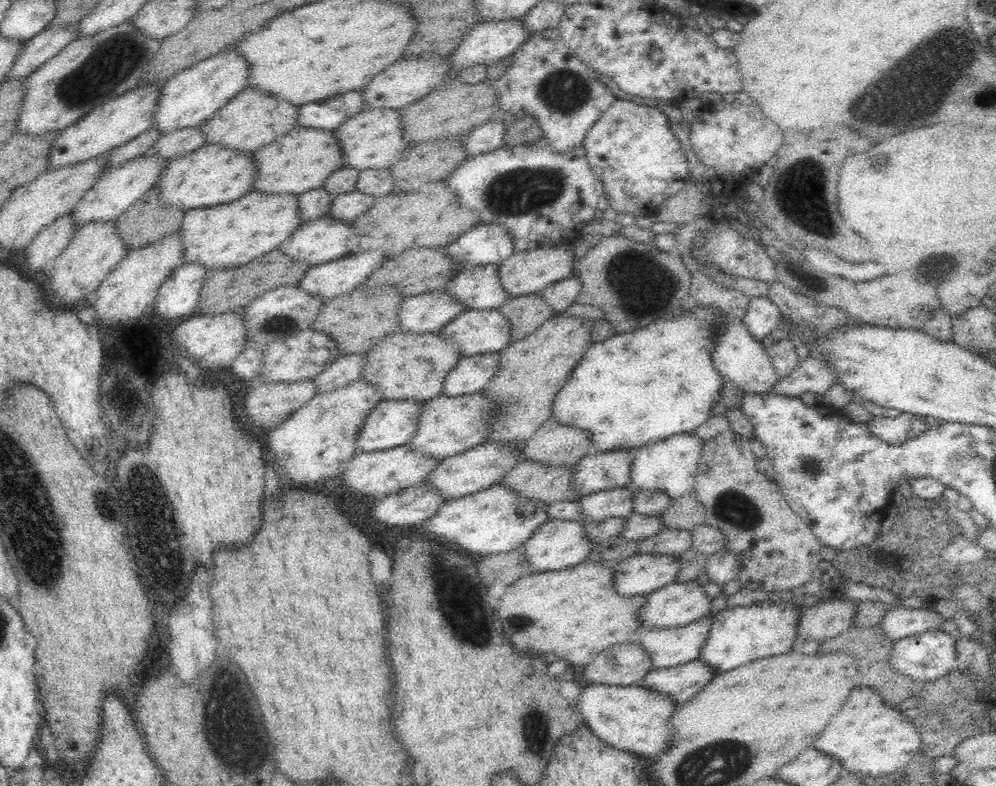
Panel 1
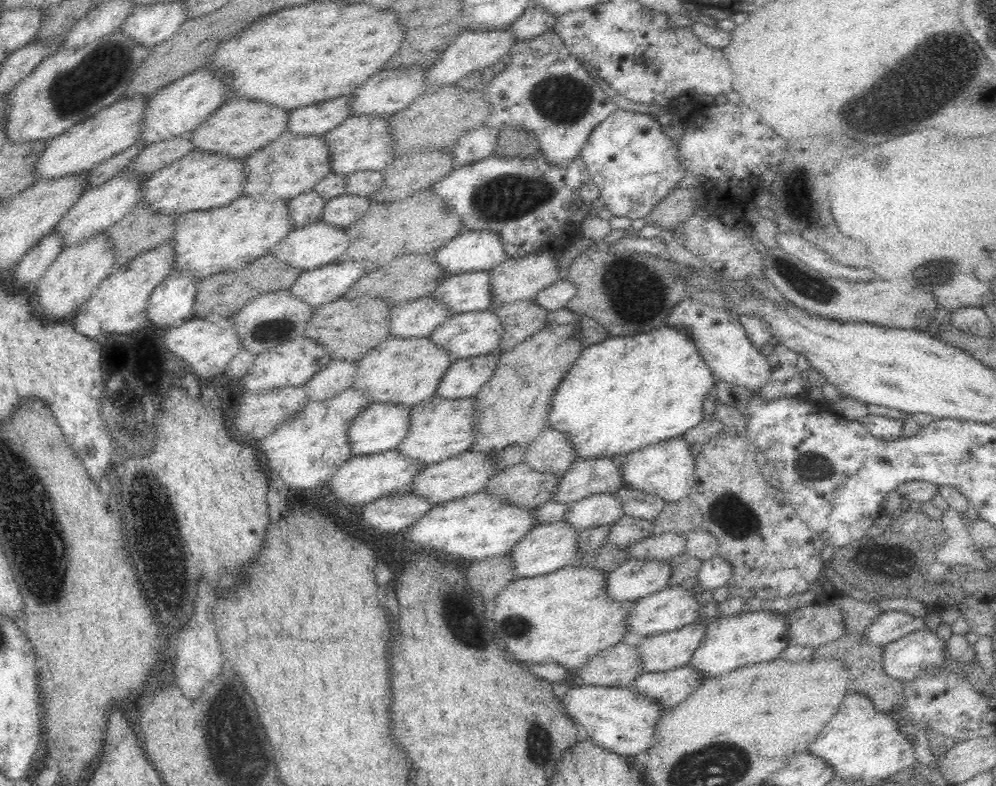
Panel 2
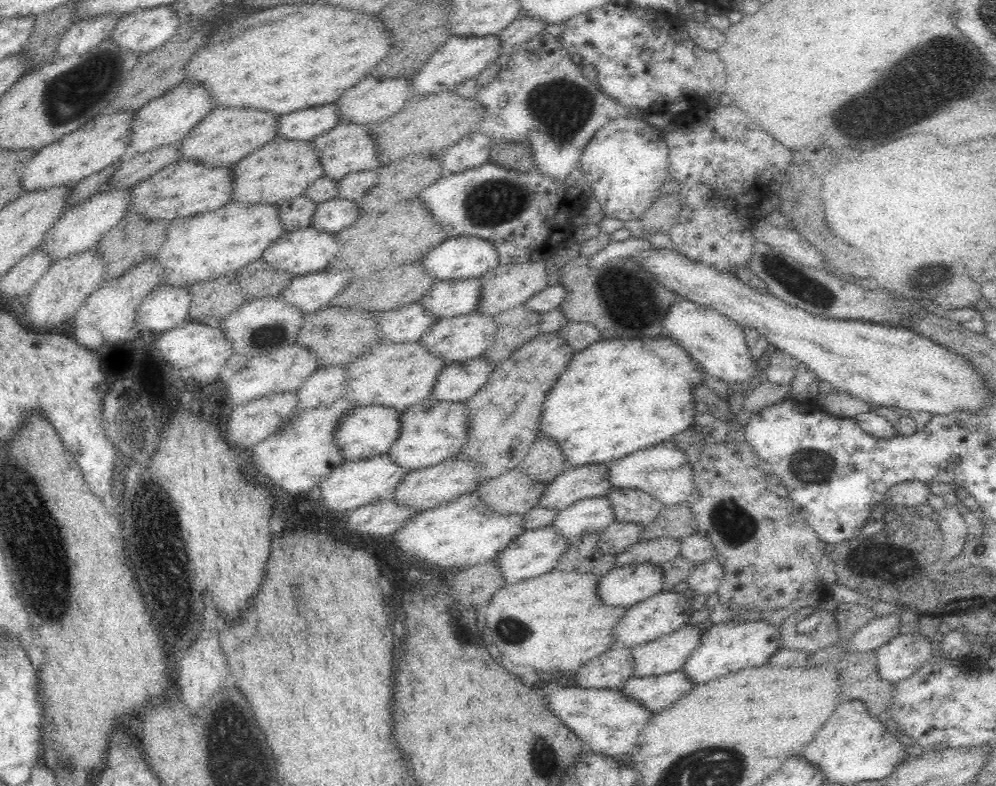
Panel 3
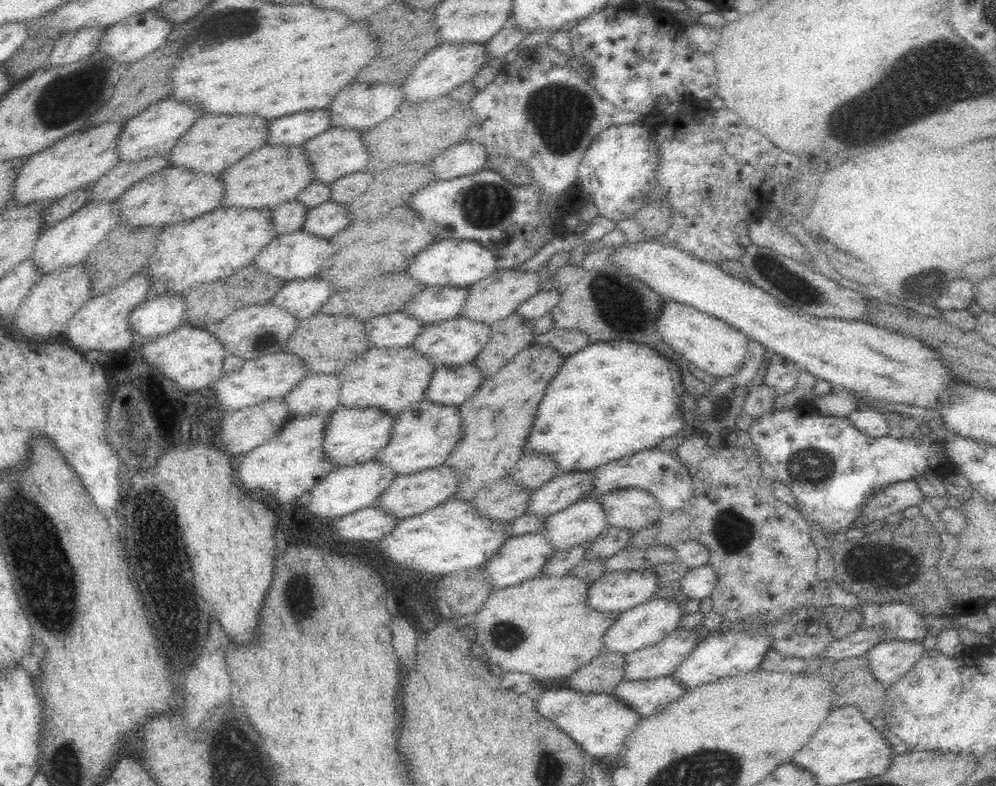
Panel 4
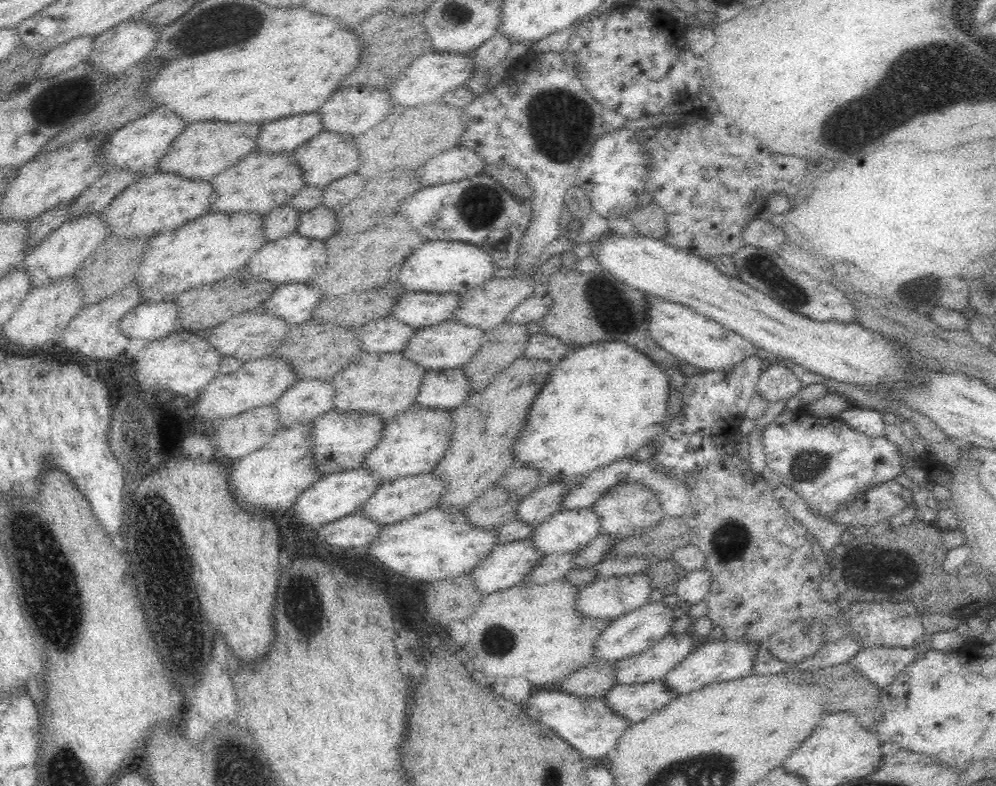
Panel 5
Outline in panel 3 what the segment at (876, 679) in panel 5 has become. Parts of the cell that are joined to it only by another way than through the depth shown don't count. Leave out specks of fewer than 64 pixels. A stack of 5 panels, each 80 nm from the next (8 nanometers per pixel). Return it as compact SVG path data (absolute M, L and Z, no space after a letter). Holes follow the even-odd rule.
M918 633L914 635L899 634L875 648L876 668L878 674L885 681L893 684L910 674L914 674L928 658L937 652L938 648L932 641Z

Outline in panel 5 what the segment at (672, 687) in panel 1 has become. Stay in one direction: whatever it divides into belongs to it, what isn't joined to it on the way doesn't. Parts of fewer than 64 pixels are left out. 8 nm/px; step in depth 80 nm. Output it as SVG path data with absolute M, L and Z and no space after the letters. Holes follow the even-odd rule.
M650 681L644 684L614 685L602 699L614 713L631 725L648 718L676 697L676 693L670 691L662 681Z

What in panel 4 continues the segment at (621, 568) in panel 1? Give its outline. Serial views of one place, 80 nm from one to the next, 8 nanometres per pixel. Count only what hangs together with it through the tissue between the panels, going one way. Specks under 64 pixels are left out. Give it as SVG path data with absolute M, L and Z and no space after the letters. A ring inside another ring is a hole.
M653 568L604 572L588 588L586 603L598 613L621 613L655 596L658 580Z

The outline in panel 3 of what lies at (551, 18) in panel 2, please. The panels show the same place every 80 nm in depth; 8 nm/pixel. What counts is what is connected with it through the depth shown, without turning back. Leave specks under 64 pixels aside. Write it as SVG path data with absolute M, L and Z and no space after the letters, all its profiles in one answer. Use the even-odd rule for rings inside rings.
M521 14L499 32L500 52L510 52L515 46L528 42L534 36L539 35L545 27L546 23L542 23L540 19Z

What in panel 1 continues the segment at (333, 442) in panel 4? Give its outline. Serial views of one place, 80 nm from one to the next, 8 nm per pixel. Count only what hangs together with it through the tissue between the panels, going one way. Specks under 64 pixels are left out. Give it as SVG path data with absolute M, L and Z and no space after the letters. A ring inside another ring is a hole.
M381 400L368 412L356 434L356 453L384 451L406 444L418 426L420 401Z

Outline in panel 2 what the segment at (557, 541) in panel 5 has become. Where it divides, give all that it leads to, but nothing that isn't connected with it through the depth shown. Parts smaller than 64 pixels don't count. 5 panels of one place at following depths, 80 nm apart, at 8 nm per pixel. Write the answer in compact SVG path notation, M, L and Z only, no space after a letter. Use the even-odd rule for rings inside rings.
M604 493L572 503L562 521L578 532L588 527L612 526L623 515L624 511L620 510L620 499L616 499L614 493Z

